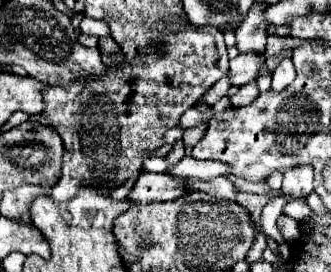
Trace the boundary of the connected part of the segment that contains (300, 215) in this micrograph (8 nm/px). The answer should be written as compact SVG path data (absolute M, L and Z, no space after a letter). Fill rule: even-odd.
M292 200L286 204L283 213L302 223L309 218L311 212L312 210L306 202L301 200Z

